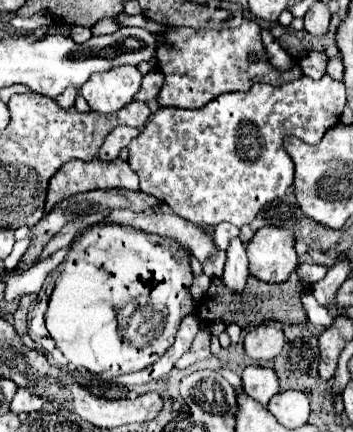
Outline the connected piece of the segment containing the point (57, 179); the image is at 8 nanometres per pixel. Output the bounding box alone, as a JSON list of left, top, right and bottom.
[46,158,138,212]

